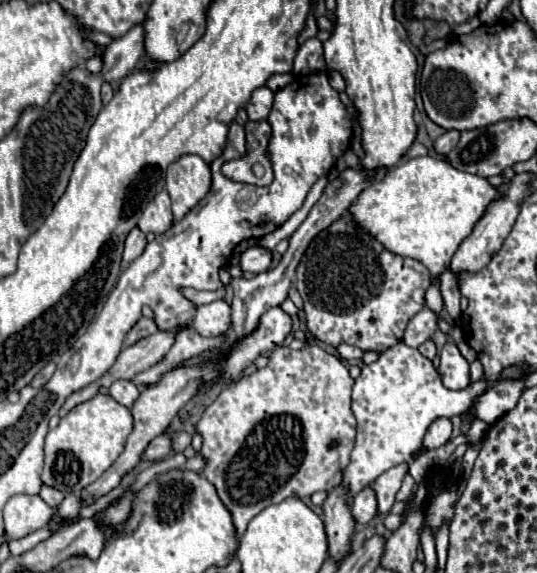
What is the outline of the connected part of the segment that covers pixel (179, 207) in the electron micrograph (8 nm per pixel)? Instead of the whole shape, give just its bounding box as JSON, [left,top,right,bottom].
[167,154,211,220]

